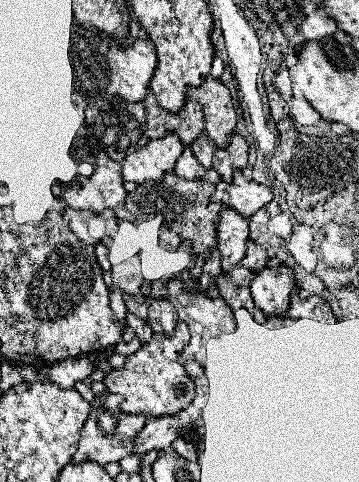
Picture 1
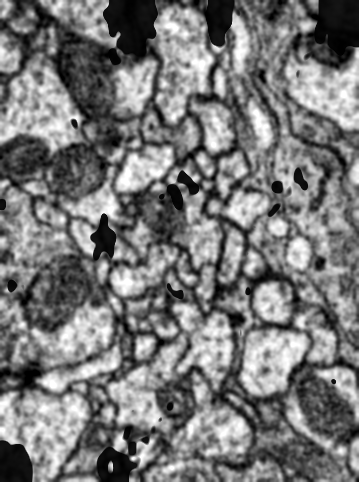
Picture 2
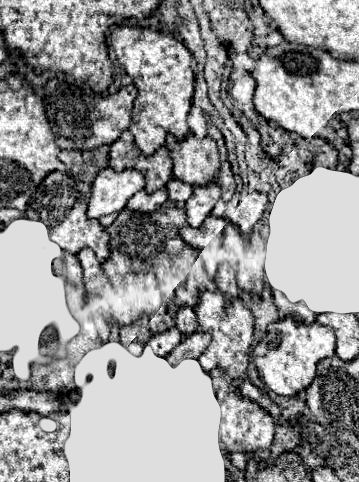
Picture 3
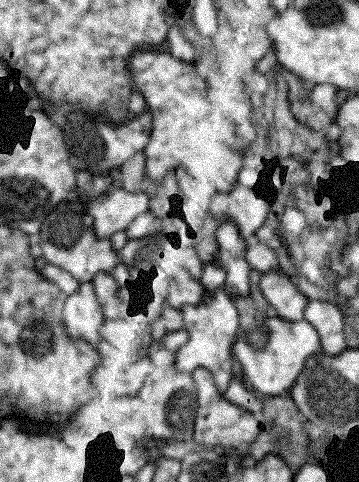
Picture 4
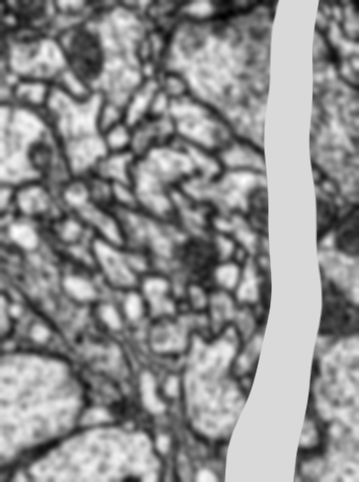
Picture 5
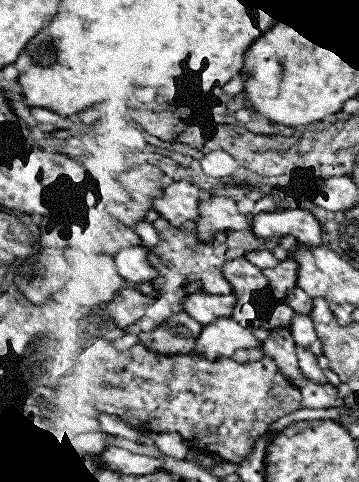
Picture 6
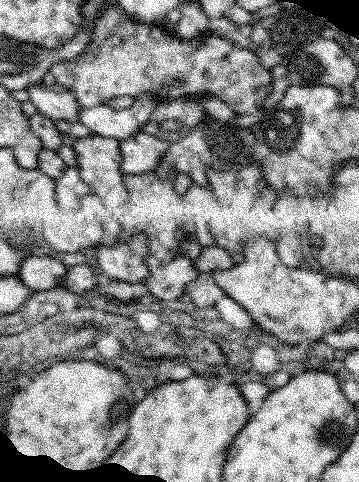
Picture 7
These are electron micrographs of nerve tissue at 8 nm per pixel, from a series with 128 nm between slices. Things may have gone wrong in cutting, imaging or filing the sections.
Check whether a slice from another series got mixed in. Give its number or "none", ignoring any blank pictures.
none

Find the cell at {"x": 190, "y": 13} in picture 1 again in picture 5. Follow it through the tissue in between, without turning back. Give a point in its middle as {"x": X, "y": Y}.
{"x": 213, "y": 405}

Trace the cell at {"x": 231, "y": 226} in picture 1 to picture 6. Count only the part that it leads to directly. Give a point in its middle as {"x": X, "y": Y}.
{"x": 299, "y": 223}

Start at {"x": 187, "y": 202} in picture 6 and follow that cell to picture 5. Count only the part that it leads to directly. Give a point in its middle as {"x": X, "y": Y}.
{"x": 160, "y": 302}

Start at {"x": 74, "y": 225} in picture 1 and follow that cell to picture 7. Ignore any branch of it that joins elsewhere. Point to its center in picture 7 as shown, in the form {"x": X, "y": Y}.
{"x": 103, "y": 120}

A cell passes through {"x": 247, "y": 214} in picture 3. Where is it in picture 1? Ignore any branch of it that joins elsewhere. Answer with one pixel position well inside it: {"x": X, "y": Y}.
{"x": 246, "y": 196}

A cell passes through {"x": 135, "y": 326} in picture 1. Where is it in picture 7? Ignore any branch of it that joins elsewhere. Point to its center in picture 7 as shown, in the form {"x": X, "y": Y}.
{"x": 52, "y": 139}

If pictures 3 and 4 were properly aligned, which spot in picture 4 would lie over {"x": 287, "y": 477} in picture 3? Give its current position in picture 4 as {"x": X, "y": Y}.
{"x": 272, "y": 464}

